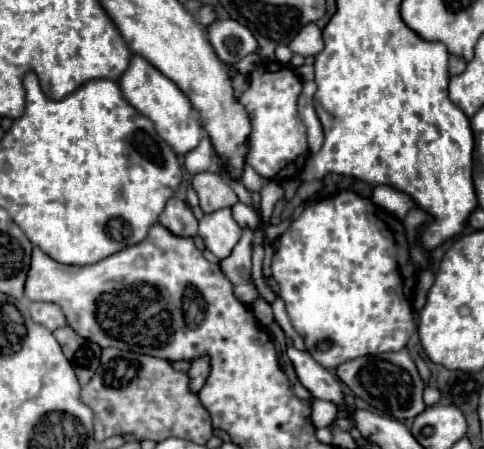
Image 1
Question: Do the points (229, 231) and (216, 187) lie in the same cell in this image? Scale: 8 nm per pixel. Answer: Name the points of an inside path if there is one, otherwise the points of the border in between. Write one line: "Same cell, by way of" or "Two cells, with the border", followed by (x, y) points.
Two cells, with the border (205, 214), (213, 213), (213, 211), (218, 211), (219, 209), (231, 208)

